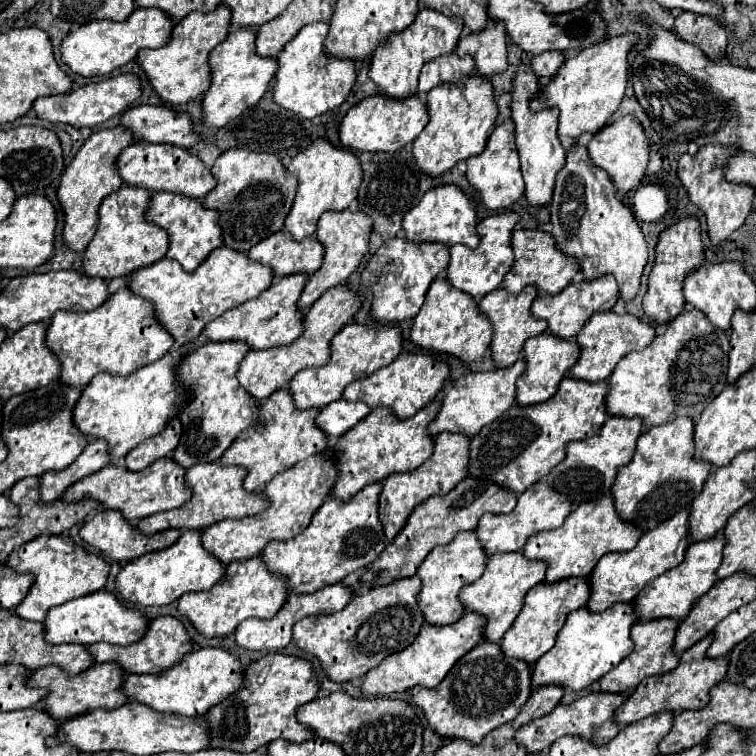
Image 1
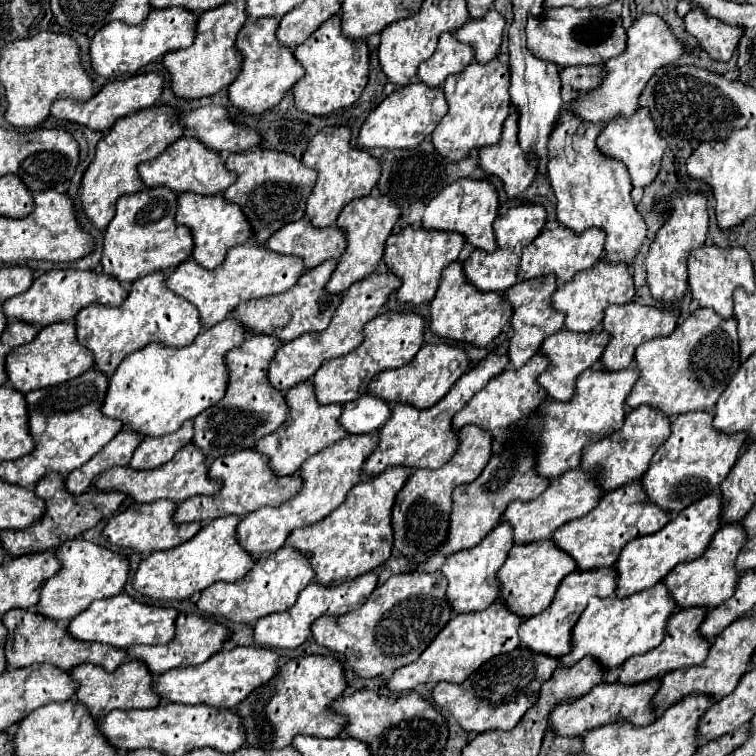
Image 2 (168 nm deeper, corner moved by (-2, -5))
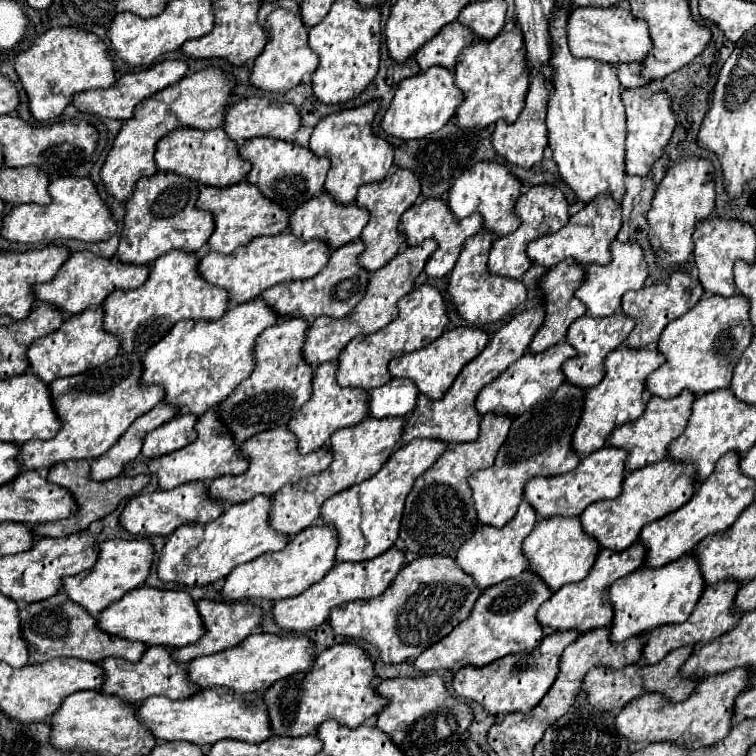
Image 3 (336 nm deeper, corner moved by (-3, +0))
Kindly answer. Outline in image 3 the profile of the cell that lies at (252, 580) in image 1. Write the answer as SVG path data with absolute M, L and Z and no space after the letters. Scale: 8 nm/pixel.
M312 525L294 535L282 551L266 553L264 557L258 557L252 563L244 563L232 569L224 577L220 595L224 597L224 601L232 603L248 599L268 599L276 603L278 599L294 597L306 591L316 581L320 581L328 573L328 569L336 565L332 557L336 557L336 535L332 533L332 529L324 529L324 525Z

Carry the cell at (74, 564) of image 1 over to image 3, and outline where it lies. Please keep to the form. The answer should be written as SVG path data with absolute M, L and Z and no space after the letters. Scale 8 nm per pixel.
M106 539L96 545L96 553L98 557L92 569L62 579L62 593L66 593L70 601L84 607L94 619L112 601L120 599L126 591L136 589L146 581L152 563L152 545L150 539Z

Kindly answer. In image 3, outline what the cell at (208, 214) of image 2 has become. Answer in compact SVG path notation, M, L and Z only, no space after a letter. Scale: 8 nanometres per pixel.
M244 181L236 183L232 187L224 187L224 189L200 187L196 207L212 213L214 231L208 239L208 249L214 253L222 253L222 255L230 255L236 247L248 245L248 241L252 241L252 237L278 235L278 233L286 231L288 215L290 215L290 213L284 213L284 209L272 205L272 201L264 201L264 197L260 197L260 191Z

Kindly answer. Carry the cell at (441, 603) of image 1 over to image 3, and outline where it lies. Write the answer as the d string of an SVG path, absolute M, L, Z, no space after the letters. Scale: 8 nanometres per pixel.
M522 501L516 515L512 517L512 521L506 523L502 529L488 527L488 525L478 527L476 533L458 549L456 565L466 575L470 575L474 579L474 583L480 591L484 591L488 587L494 587L494 585L498 585L506 579L518 577L526 569L526 561L520 553L522 541L534 529L534 525L536 525L536 513L532 513L532 509L528 509L528 505L524 505L524 501Z

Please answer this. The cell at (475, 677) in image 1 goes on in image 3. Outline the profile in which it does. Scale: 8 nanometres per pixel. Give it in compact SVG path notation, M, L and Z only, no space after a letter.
M548 633L542 639L540 647L534 651L534 661L530 665L528 665L528 653L524 651L506 655L484 667L462 667L452 679L452 689L458 697L482 705L482 709L490 715L508 715L516 711L528 713L540 703L540 699L552 687L558 673L560 655L572 641L574 641L572 633Z

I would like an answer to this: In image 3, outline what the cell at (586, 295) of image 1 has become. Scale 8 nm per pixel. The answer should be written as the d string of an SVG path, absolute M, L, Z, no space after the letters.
M614 241L612 247L610 247L610 253L612 253L612 261L608 265L588 265L586 267L586 273L584 273L584 279L580 283L580 287L576 289L574 297L580 299L586 307L586 313L590 317L608 317L608 315L614 315L616 309L620 307L620 297L626 293L626 291L636 291L644 285L646 277L648 277L648 271L646 271L646 261L642 257L642 249L638 243L618 243Z

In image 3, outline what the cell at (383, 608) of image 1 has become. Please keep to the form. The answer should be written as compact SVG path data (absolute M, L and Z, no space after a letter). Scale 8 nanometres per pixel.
M420 557L396 575L382 595L330 609L328 621L334 635L374 645L384 663L404 663L414 661L464 621L478 595L472 579L460 573L450 557Z

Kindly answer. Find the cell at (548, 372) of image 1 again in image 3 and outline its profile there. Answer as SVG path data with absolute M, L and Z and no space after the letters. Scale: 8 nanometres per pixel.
M624 313L610 315L604 319L594 319L588 315L582 315L580 319L576 319L566 331L566 343L570 343L576 349L576 355L566 359L566 363L562 365L566 383L578 385L580 389L590 389L590 387L598 385L598 381L604 373L604 357L624 343L624 339L634 329L634 325L636 323L630 317L626 317Z

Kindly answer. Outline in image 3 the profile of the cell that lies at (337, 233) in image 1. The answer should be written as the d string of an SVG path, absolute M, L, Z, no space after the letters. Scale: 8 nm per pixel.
M392 169L382 181L372 183L372 185L364 185L364 187L358 189L356 205L370 213L370 221L360 235L366 249L358 255L358 265L368 269L368 273L374 273L380 267L384 267L384 263L388 263L398 253L398 249L402 247L404 237L398 235L396 227L398 227L398 221L400 221L402 213L408 211L414 205L418 195L420 195L418 179L408 169Z

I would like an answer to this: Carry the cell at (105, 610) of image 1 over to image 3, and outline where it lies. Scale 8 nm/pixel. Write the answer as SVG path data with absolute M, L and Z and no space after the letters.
M152 587L132 589L122 599L110 603L96 619L96 627L104 633L128 641L164 647L184 647L188 643L194 643L204 633L196 605L186 591L162 591Z

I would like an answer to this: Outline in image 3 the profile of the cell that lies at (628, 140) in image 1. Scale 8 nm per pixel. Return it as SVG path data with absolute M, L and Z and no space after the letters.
M646 85L638 89L626 89L622 93L622 101L626 107L626 173L646 177L652 171L654 161L658 161L668 145L672 131L676 127L676 117L670 109L670 97L664 91L652 93Z

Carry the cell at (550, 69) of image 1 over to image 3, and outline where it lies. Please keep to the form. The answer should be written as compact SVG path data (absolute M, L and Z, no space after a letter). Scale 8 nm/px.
M616 63L614 67L618 71L618 81L624 89L646 85L646 81L642 81L640 77L640 63Z

